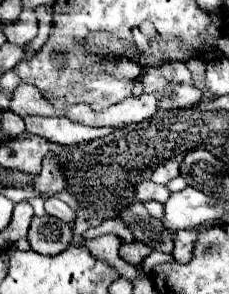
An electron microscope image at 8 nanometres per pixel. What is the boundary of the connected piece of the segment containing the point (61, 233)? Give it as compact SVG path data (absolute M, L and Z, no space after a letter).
M34 216L30 224L28 240L32 250L46 256L56 256L72 244L74 234L68 222L60 222L58 218L52 218L52 216L42 216L42 218Z

